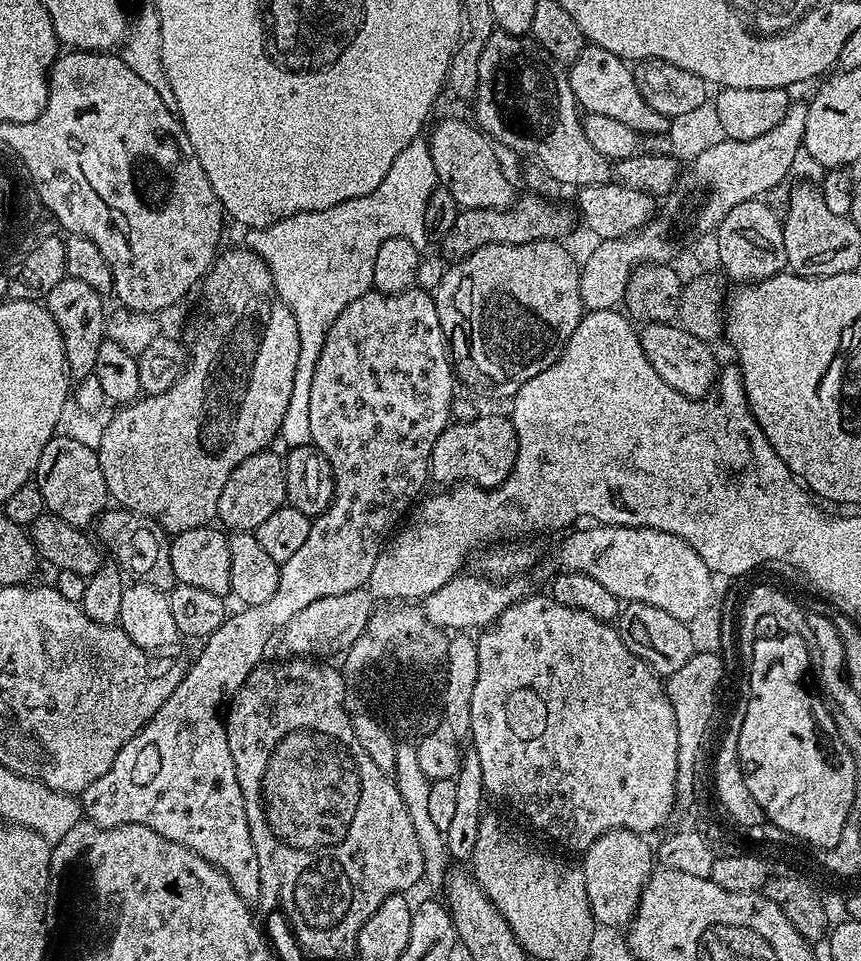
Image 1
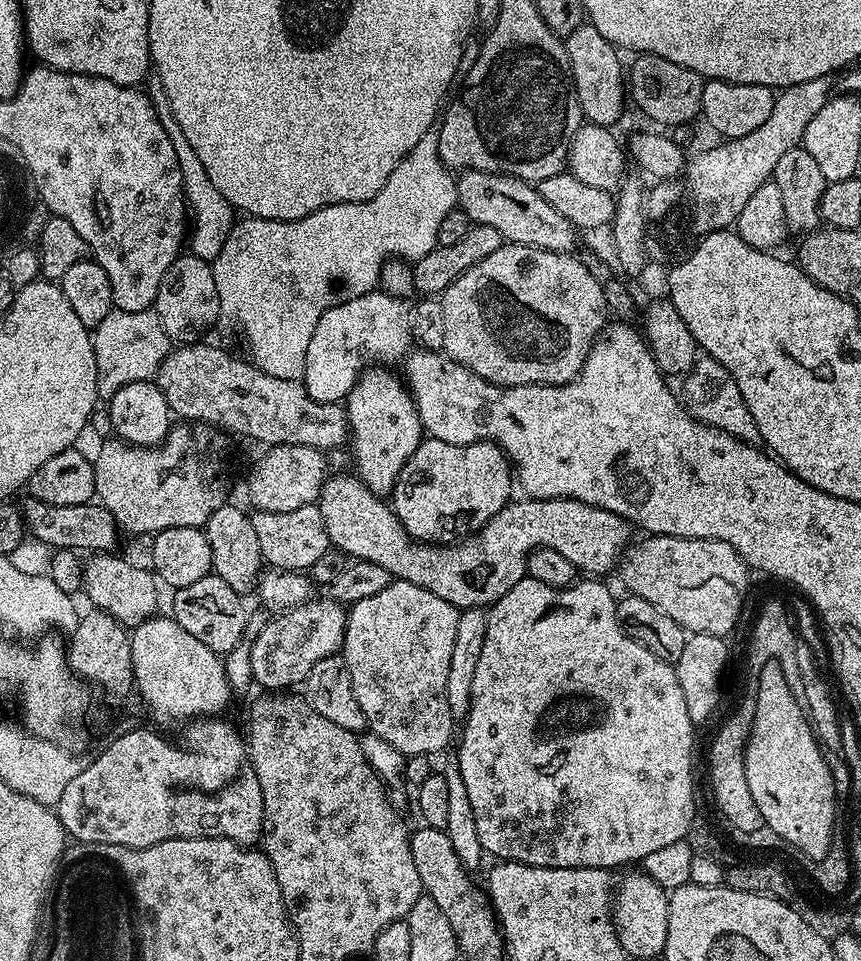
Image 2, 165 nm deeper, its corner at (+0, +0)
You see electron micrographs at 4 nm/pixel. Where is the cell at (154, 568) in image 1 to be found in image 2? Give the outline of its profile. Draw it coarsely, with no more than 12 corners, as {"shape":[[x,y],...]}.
{"shape":[[25,499],[27,531],[49,549],[112,552],[111,507]]}

